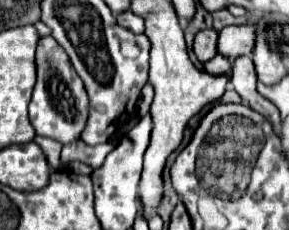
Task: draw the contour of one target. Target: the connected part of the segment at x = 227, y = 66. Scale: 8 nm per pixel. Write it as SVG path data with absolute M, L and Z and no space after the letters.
M217 55L215 59L205 63L205 71L211 75L229 75L231 73L231 63L225 55Z

